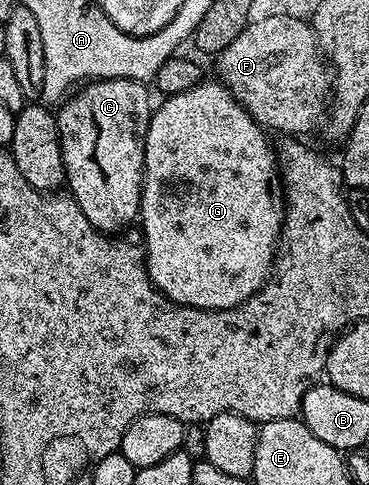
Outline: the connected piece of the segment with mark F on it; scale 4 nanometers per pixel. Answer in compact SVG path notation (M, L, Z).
M269 16L266 20L254 20L249 22L246 28L242 28L242 32L238 32L238 40L234 40L234 44L227 46L220 55L218 55L218 62L220 62L220 74L218 74L219 81L227 86L228 90L239 100L240 105L246 108L246 112L250 112L252 119L265 130L275 132L280 136L304 136L307 130L312 130L320 122L320 117L325 117L326 107L330 102L330 67L321 51L320 43L316 40L316 31L312 29L311 25L305 20L295 19L291 16Z

